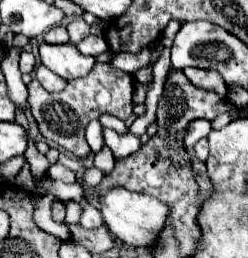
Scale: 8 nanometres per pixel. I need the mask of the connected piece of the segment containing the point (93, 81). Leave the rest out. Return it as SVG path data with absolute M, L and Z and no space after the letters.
M96 64L88 76L68 82L68 86L56 94L46 92L38 80L32 80L28 84L28 102L32 116L36 118L38 128L46 140L60 144L64 150L72 152L78 158L86 158L90 154L90 146L86 144L84 138L86 124L104 112L126 120L132 114L132 92L134 92L132 74L116 70L110 64Z

